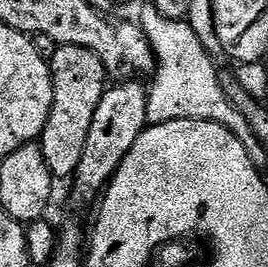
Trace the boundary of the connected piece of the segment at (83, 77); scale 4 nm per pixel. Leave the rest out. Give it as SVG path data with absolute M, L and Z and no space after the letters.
M59 46L56 56L48 61L54 103L48 124L42 129L40 145L55 179L69 179L78 173L78 165L84 156L84 144L92 128L92 116L96 116L96 108L108 89L108 75L100 56L83 46Z

